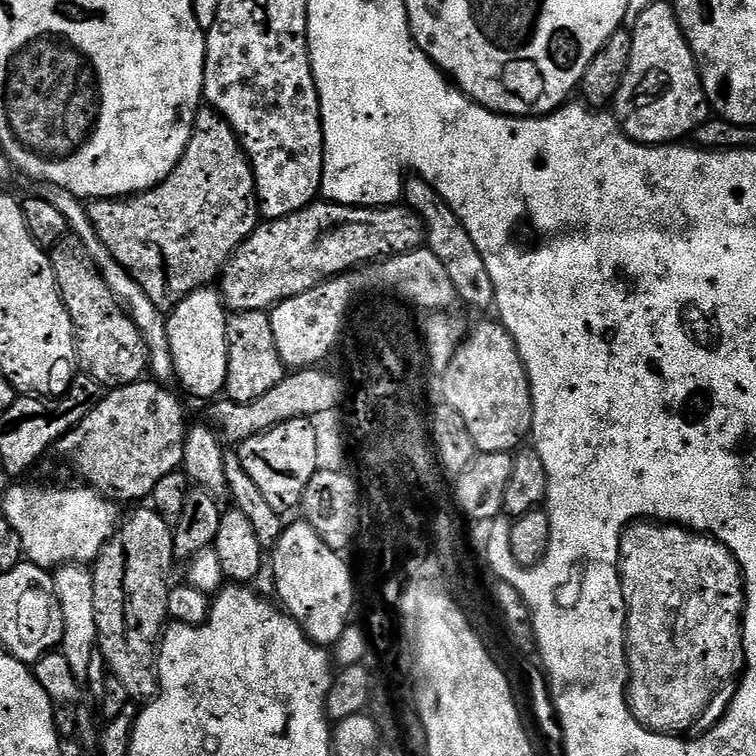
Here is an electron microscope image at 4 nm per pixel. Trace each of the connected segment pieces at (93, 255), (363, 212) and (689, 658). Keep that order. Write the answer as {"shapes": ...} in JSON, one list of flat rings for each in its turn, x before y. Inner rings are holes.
{"shapes":[[[53,184,43,185,39,189,38,195,46,202,51,202,63,214,71,235,76,236,82,242,82,246,87,250,88,256,96,263,96,269,99,270,100,277,104,279,106,286,110,286,110,290,117,300,123,304,124,311,132,319,134,326,138,326,138,330,148,347,148,362,151,375,160,382,168,382,168,379,171,381,175,377,176,371,174,370,174,358,168,341,168,322,165,313,160,312,158,306,154,306,154,302,150,302,146,290,142,290,142,286,138,286,138,282,134,282,134,278,130,278,128,271,114,259,110,254,110,250,106,250,106,246,102,246,102,238,98,238,98,234,88,217,85,201,74,194,70,194,70,190,56,188]],[[313,202,286,218,264,220,242,242,218,277,218,291,225,309,232,312,271,310,283,300,294,298,314,286,345,272,379,262,393,254,412,252,425,243,426,233,419,214,407,206,387,208,353,208,351,204]],[[660,522,658,532,642,530,644,538,644,554,648,562,646,576,630,578,636,582,626,582,626,578,620,574,620,586,630,586,622,590,622,618,624,624,621,633,624,636,624,655,628,659,628,684,623,687,628,692,713,692,725,687,732,675,735,677,741,671,744,658,744,629,742,621,744,618,744,574,740,570,740,564,733,558,731,550,721,544,714,536,685,528,678,524]]]}

